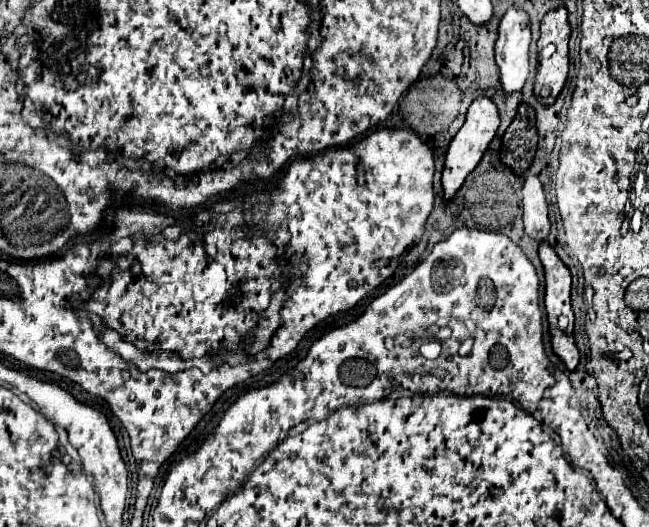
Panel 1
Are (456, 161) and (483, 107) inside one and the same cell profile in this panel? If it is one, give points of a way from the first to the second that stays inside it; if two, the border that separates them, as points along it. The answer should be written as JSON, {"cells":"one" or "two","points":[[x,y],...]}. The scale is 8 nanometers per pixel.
{"cells":"one","points":[[478,130]]}

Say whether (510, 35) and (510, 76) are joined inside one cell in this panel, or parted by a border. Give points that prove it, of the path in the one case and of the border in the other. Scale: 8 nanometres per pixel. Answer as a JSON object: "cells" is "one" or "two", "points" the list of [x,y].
{"cells":"one","points":[[512,56]]}

